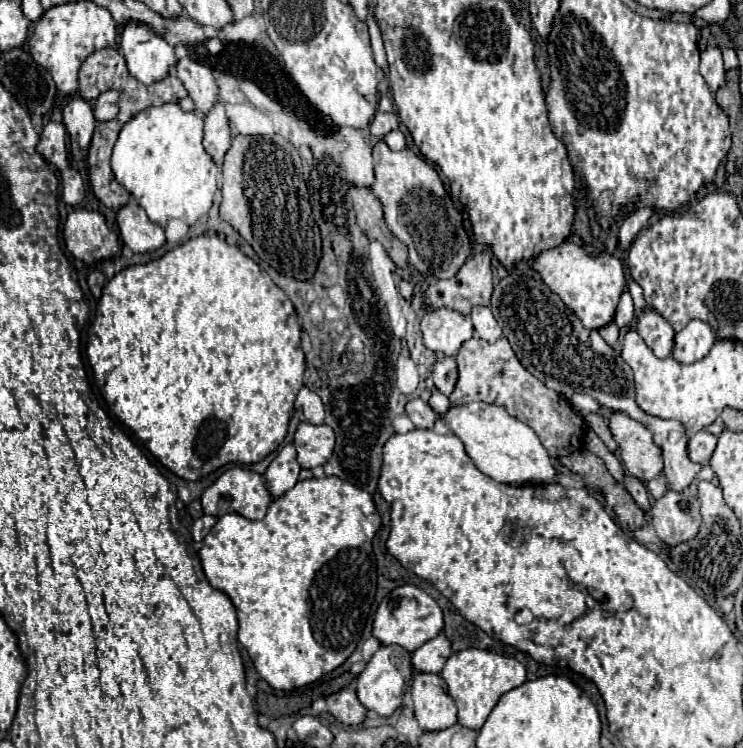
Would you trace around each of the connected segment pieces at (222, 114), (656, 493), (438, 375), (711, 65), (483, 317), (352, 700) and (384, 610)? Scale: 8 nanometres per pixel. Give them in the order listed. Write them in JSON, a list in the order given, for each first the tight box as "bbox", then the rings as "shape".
[{"bbox":[204,100,232,164],"shape":[[[218,100],[210,108],[210,112],[204,116],[204,148],[214,158],[216,164],[222,164],[230,142],[232,142],[232,136],[228,130],[226,106],[222,100]]]},{"bbox":[648,478,668,500],"shape":[[[652,478],[652,480],[648,482],[648,492],[650,492],[650,496],[656,500],[656,498],[660,498],[660,496],[664,496],[664,494],[668,492],[668,486],[664,484],[662,478]]]},{"bbox":[432,356,456,396],"shape":[[[446,356],[444,360],[436,362],[432,370],[432,380],[438,392],[450,396],[456,384],[456,360],[452,356]]]},{"bbox":[700,48,724,92],"shape":[[[706,48],[700,54],[700,74],[708,82],[708,86],[716,92],[720,86],[724,86],[724,64],[722,64],[722,52],[720,48]]]},{"bbox":[472,306,502,342],"shape":[[[476,306],[472,308],[472,322],[474,322],[474,330],[476,330],[476,336],[480,336],[482,340],[488,340],[488,342],[496,342],[500,336],[502,336],[502,330],[492,314],[492,310],[488,306]]]},{"bbox":[326,686,366,726],"shape":[[[346,686],[336,694],[326,696],[328,712],[346,726],[358,726],[366,718],[366,708],[356,698],[354,686]]]},{"bbox":[374,584,444,652],"shape":[[[404,584],[394,588],[378,606],[374,616],[374,636],[382,644],[398,644],[406,648],[408,652],[414,652],[424,642],[436,638],[444,626],[442,608],[436,604],[434,598],[430,598],[424,590],[412,584]]]}]

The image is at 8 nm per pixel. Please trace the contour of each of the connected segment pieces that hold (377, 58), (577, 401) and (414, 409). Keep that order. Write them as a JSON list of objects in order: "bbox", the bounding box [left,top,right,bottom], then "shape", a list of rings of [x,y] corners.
[{"bbox":[368,12,388,74],"shape":[[[372,12],[368,14],[368,30],[370,30],[370,40],[372,40],[372,54],[374,54],[374,62],[376,66],[388,74],[388,62],[386,62],[386,52],[384,52],[384,46],[382,46],[382,34],[380,34],[380,28],[376,24],[376,20],[372,18]]]},{"bbox":[570,394,600,416],"shape":[[[574,394],[574,396],[570,398],[570,404],[572,404],[572,408],[574,408],[580,416],[586,416],[586,414],[590,414],[590,412],[598,412],[598,408],[600,408],[600,404],[598,404],[592,396],[588,396],[588,394]]]},{"bbox":[406,398,436,428],"shape":[[[414,398],[406,404],[406,414],[416,424],[416,428],[432,428],[436,422],[434,410],[420,398]]]}]

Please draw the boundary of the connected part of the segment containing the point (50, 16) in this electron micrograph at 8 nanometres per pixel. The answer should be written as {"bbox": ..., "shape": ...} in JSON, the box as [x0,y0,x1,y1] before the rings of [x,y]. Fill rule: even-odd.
{"bbox":[28,2,116,96],"shape":[[[94,2],[60,4],[42,14],[28,38],[28,46],[32,58],[54,78],[58,92],[74,96],[78,90],[78,70],[82,62],[96,50],[116,46],[116,22],[108,10],[96,6]]]}

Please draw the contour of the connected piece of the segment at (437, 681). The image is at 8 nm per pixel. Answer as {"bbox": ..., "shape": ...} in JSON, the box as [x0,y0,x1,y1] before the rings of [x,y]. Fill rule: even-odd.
{"bbox":[410,670,456,730],"shape":[[[414,670],[410,694],[422,730],[444,730],[444,726],[456,724],[456,704],[440,674]]]}

